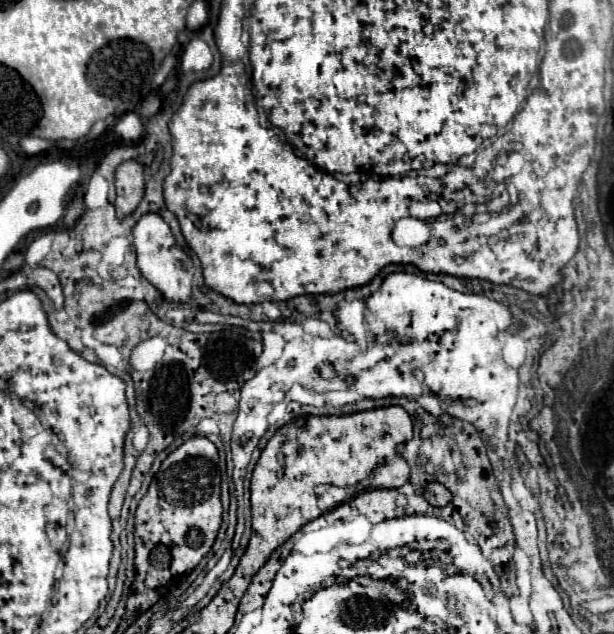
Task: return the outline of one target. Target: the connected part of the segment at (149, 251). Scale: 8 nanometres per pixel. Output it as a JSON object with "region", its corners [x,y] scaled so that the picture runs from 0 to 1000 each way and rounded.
{"region":[[[239,334],[217,360],[217,385],[223,391],[223,420],[230,432],[279,476],[305,476],[314,448],[314,416],[308,401],[292,391],[275,353],[252,334]]]}

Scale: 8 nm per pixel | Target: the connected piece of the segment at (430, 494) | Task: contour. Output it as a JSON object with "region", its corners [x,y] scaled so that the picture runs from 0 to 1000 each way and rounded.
{"region":[[[699,763],[692,767],[692,789],[702,795],[702,798],[728,798],[735,792],[738,779],[721,770],[718,763]]]}

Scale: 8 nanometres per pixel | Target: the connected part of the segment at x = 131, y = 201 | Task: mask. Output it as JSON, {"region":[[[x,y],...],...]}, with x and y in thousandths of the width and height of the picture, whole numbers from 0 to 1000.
{"region":[[[207,252],[187,271],[187,293],[191,293],[191,341],[200,344],[213,338],[236,303],[236,268],[226,256]]]}

